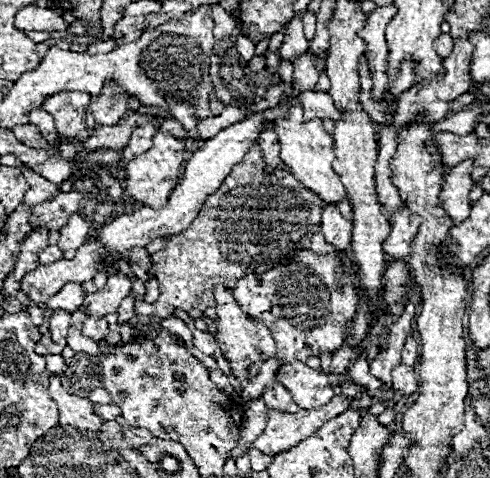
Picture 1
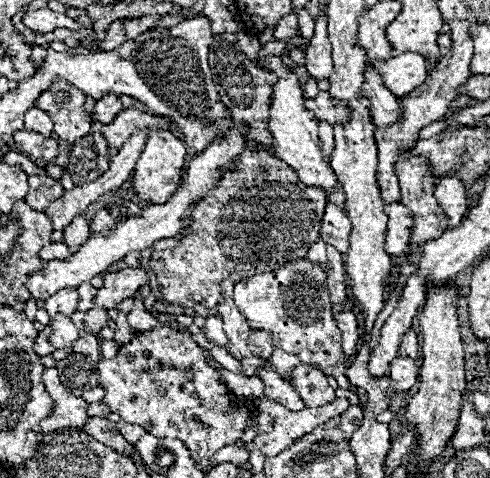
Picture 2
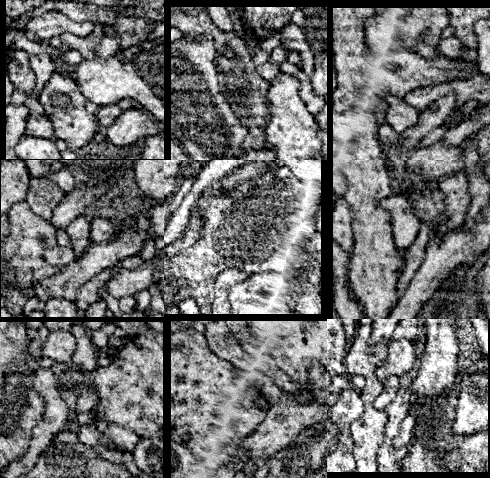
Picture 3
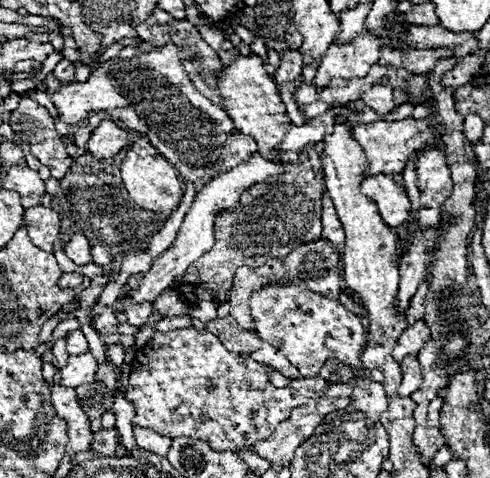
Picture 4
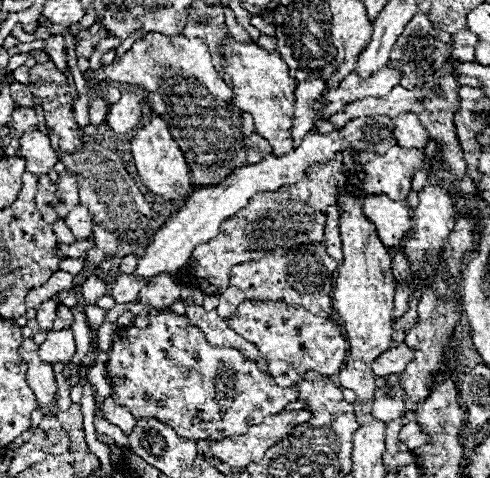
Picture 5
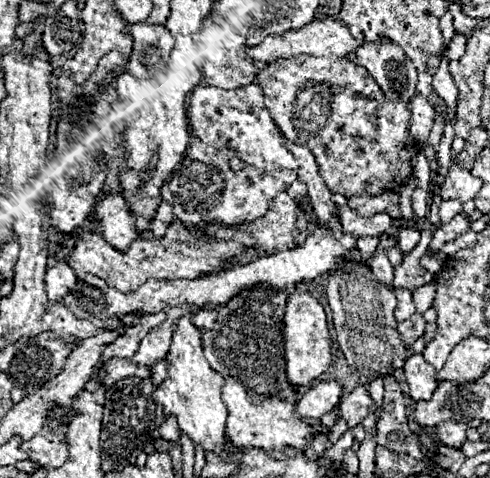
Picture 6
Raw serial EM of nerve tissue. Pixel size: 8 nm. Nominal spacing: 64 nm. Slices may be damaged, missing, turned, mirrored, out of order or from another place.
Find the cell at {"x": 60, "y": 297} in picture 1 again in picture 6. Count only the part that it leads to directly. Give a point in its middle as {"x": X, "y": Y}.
{"x": 447, "y": 209}

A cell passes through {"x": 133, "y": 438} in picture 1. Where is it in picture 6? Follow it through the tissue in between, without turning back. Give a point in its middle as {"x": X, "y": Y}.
{"x": 423, "y": 112}

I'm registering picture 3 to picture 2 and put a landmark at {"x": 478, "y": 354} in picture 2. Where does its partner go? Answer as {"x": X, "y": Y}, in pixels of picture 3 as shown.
{"x": 478, "y": 342}

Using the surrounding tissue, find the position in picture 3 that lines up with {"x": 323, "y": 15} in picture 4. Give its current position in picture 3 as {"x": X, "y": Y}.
{"x": 363, "y": 43}

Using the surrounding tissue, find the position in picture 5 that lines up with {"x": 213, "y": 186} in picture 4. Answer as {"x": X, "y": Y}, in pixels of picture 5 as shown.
{"x": 222, "y": 182}

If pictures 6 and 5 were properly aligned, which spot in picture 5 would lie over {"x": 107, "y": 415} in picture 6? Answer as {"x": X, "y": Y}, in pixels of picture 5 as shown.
{"x": 327, "y": 26}

